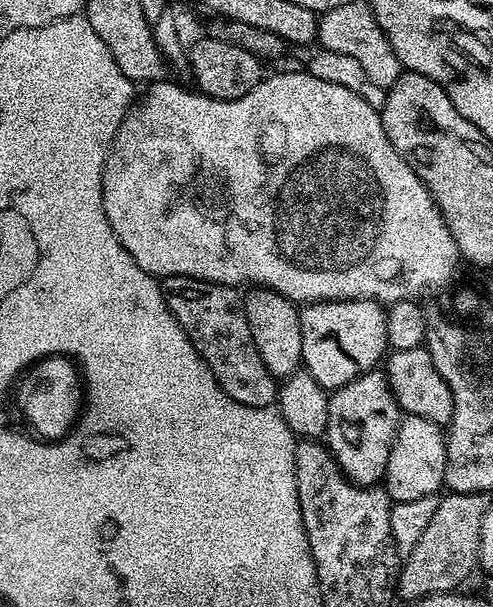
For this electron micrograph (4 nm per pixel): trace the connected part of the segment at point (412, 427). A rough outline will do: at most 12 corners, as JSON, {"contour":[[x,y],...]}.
{"contour":[[400,418],[382,477],[392,504],[444,486],[447,437]]}

